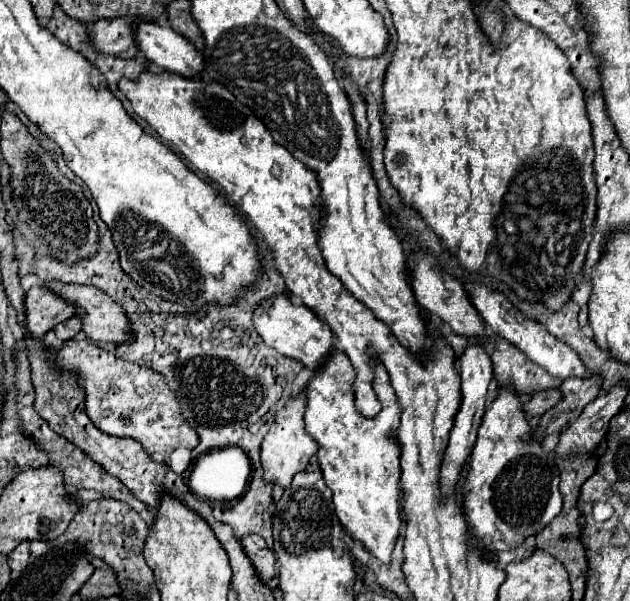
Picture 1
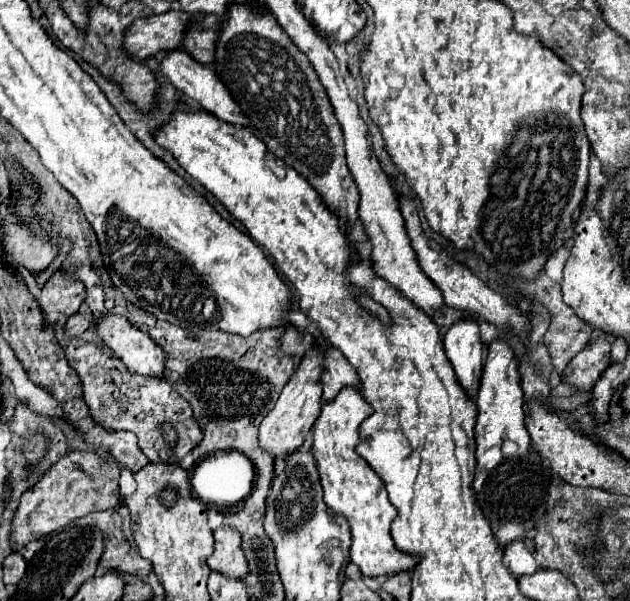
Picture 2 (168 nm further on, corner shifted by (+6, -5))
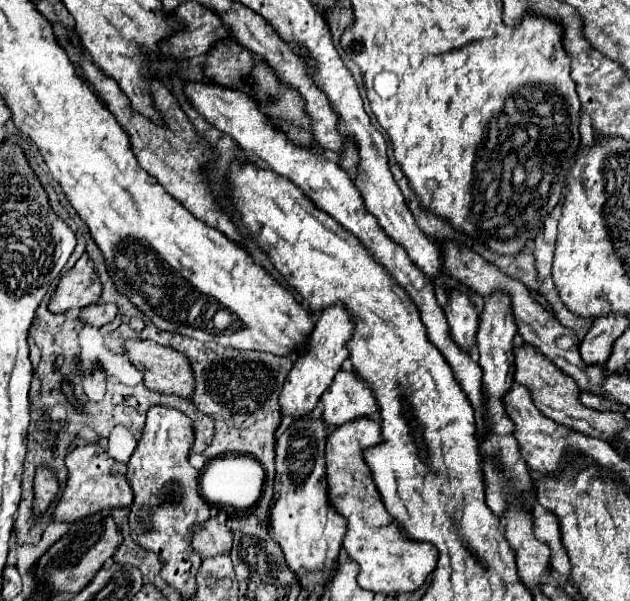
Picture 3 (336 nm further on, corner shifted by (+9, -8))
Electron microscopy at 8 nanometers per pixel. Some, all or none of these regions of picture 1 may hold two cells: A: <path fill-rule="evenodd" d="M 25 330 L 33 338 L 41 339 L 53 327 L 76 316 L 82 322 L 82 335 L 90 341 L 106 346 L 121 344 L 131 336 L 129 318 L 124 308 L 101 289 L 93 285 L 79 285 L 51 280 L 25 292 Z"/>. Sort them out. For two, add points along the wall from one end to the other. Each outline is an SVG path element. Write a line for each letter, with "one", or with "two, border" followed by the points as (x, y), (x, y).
A: two, border (41, 285), (68, 302), (73, 307), (75, 315)

